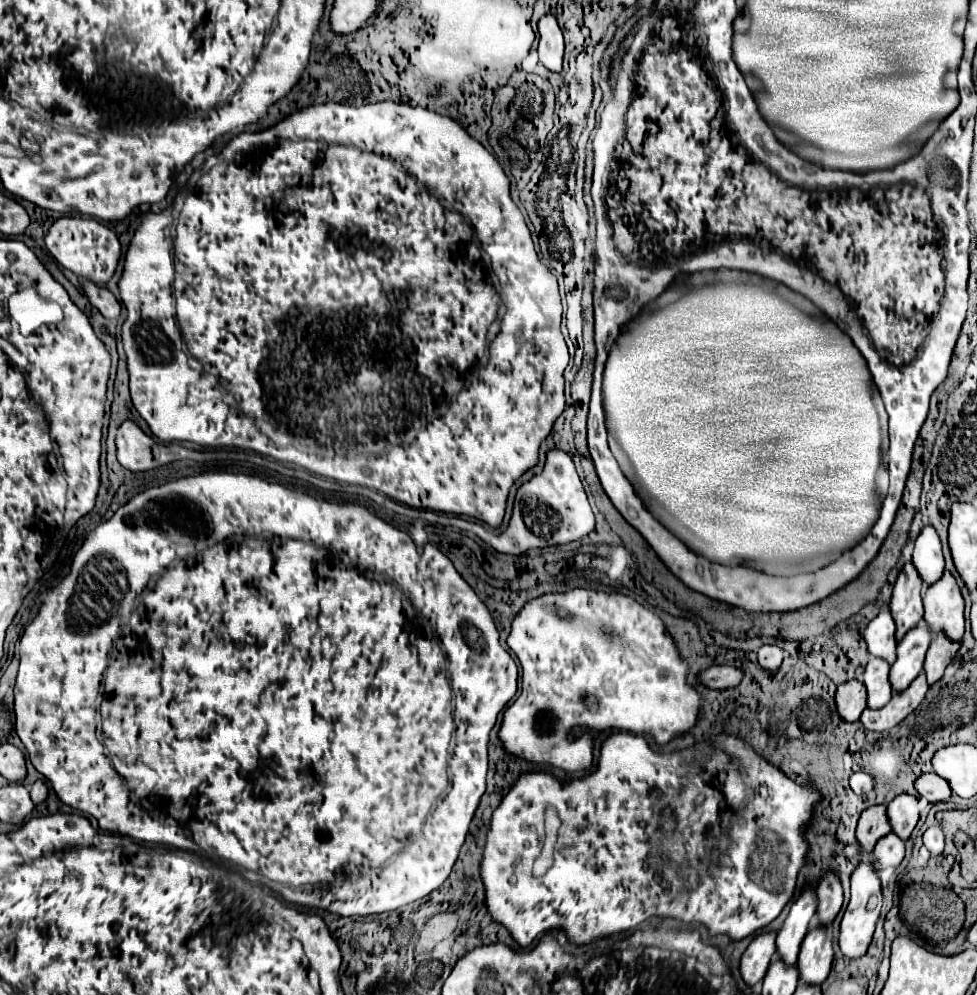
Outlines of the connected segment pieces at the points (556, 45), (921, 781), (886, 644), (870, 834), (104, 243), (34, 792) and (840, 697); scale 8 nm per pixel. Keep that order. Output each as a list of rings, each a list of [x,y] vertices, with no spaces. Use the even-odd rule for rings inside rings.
[[[543,15],[537,27],[539,27],[539,61],[549,71],[561,71],[563,33],[557,25],[555,15]]]
[[[935,771],[923,773],[923,775],[915,781],[915,787],[917,787],[919,795],[925,797],[927,801],[931,801],[931,803],[947,801],[947,799],[953,795],[949,783],[945,783],[945,779],[941,779]]]
[[[883,609],[865,629],[865,641],[869,653],[893,663],[893,659],[897,659],[895,631],[897,625],[893,623],[893,615],[889,615],[889,609]]]
[[[873,805],[861,813],[857,825],[857,839],[867,851],[873,851],[877,839],[881,835],[887,835],[889,829],[891,827],[887,821],[887,805]]]
[[[79,213],[57,219],[48,230],[45,247],[65,269],[95,285],[107,285],[121,259],[121,243],[117,235],[101,221]]]
[[[37,779],[31,787],[31,799],[35,805],[39,805],[41,801],[45,801],[45,797],[47,797],[47,785],[41,779]]]
[[[847,681],[837,687],[835,695],[837,711],[845,721],[857,721],[867,707],[865,699],[865,683],[861,681]]]

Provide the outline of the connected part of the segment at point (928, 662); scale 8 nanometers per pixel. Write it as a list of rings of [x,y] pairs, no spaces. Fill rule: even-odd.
[[[945,635],[933,637],[925,659],[925,673],[931,685],[943,677],[945,667],[951,663],[951,659],[957,655],[959,649],[961,649],[961,641],[953,643],[953,639],[945,639]]]

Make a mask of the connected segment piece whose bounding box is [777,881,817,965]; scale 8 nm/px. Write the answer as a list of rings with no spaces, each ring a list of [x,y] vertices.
[[[807,881],[801,895],[791,905],[791,911],[789,911],[781,931],[777,933],[777,953],[787,965],[793,965],[797,961],[799,945],[801,945],[815,915],[817,915],[815,885]]]

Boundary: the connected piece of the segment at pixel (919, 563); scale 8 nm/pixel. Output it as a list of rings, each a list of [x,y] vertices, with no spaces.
[[[927,525],[915,539],[913,563],[925,585],[933,585],[941,579],[945,569],[945,559],[941,551],[941,539],[933,525]]]

